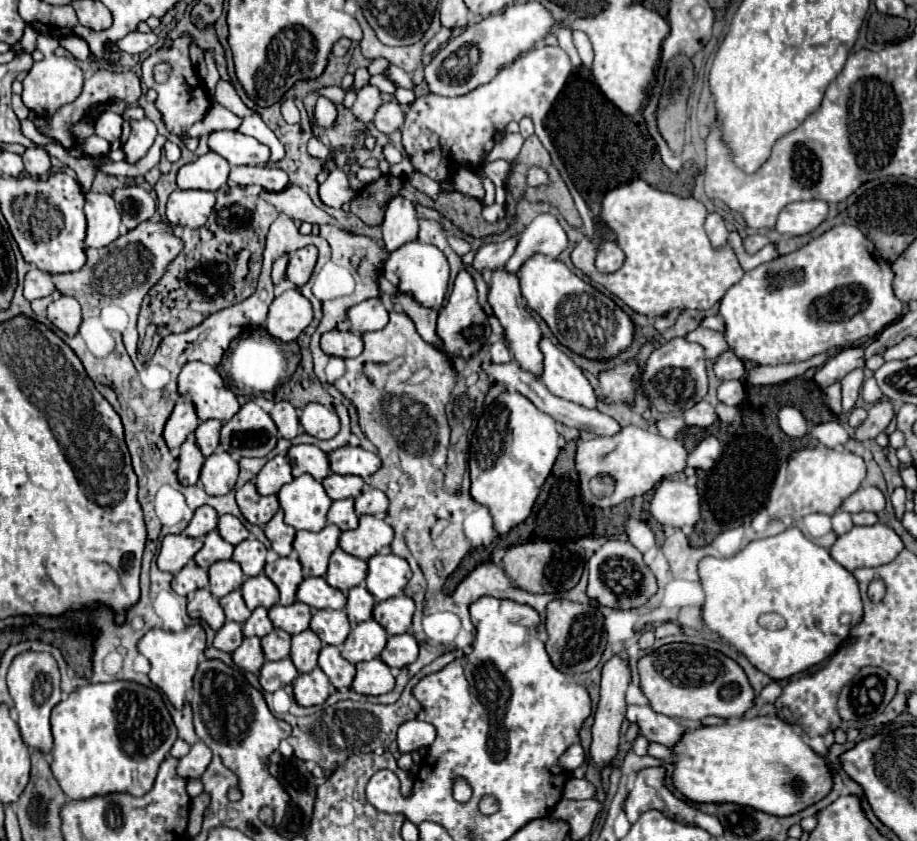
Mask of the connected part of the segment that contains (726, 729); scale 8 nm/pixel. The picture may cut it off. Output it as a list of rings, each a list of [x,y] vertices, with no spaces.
[[[777,716],[743,718],[721,726],[697,726],[681,738],[681,746],[675,746],[673,754],[675,788],[693,802],[733,802],[773,816],[791,816],[819,802],[833,788],[833,768],[827,760],[813,752],[813,748],[803,742],[787,720]]]

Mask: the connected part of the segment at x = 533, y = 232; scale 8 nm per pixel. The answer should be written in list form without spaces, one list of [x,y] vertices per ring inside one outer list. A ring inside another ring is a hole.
[[[539,214],[521,234],[517,250],[505,266],[509,266],[509,270],[513,270],[513,274],[517,274],[517,270],[521,268],[521,262],[525,262],[525,258],[529,258],[537,252],[557,258],[565,248],[567,248],[567,234],[563,230],[563,226],[559,224],[559,220],[553,214]]]

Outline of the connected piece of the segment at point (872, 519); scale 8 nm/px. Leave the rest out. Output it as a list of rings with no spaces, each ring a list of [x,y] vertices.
[[[857,512],[857,514],[853,514],[853,524],[855,526],[877,524],[877,514],[873,514],[873,512]]]

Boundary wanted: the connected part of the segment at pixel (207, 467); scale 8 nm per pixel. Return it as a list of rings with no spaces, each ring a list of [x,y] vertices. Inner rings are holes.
[[[217,450],[205,460],[201,470],[201,482],[207,494],[221,496],[235,486],[237,474],[239,464],[225,450]]]

